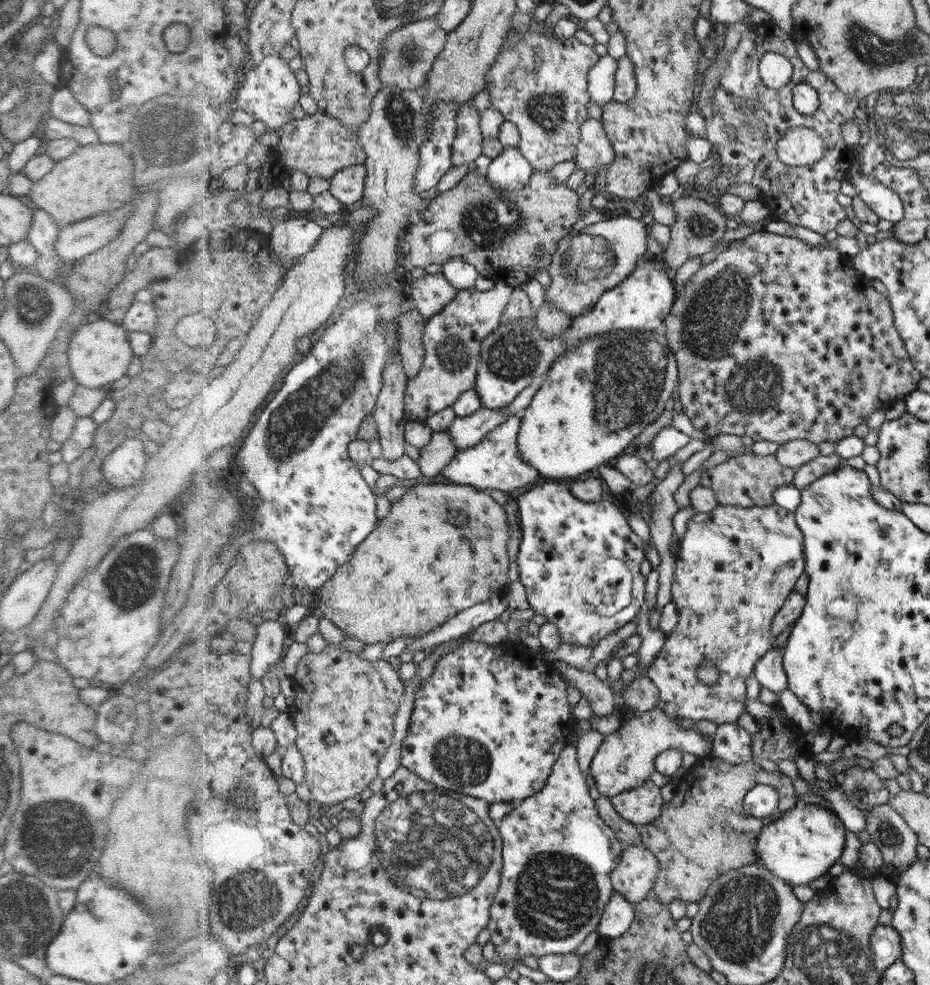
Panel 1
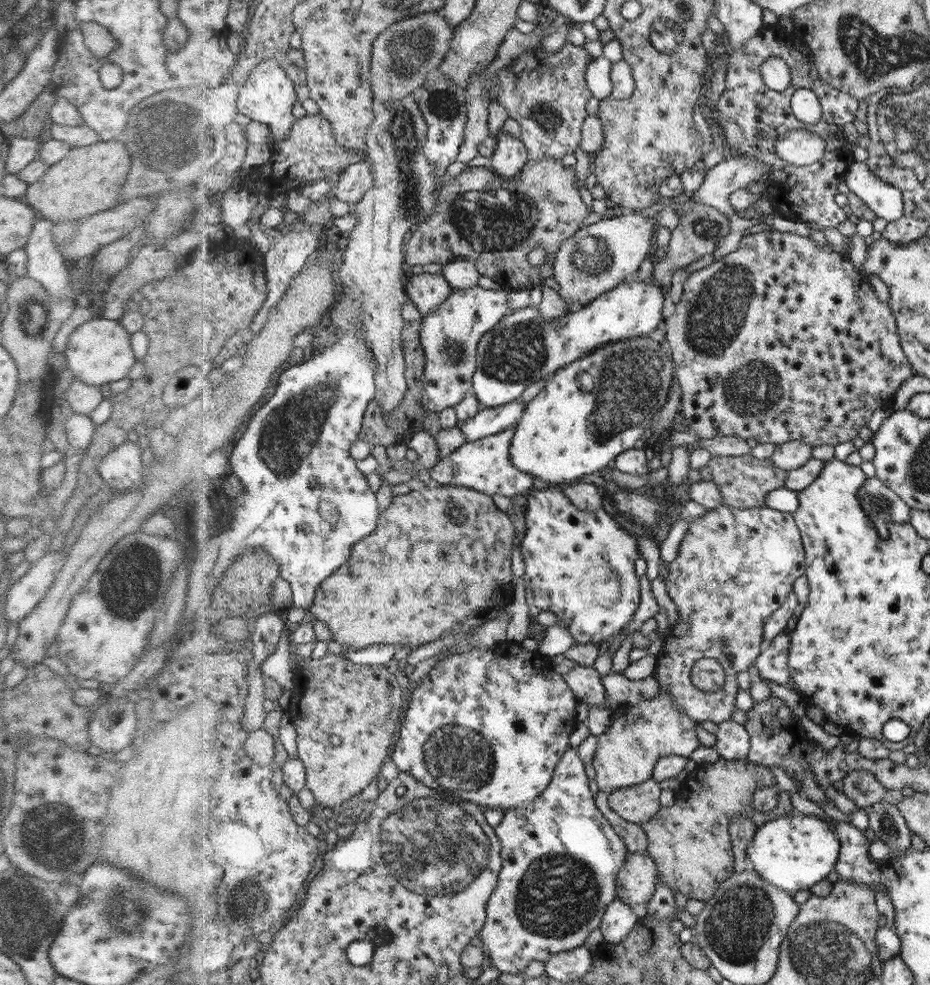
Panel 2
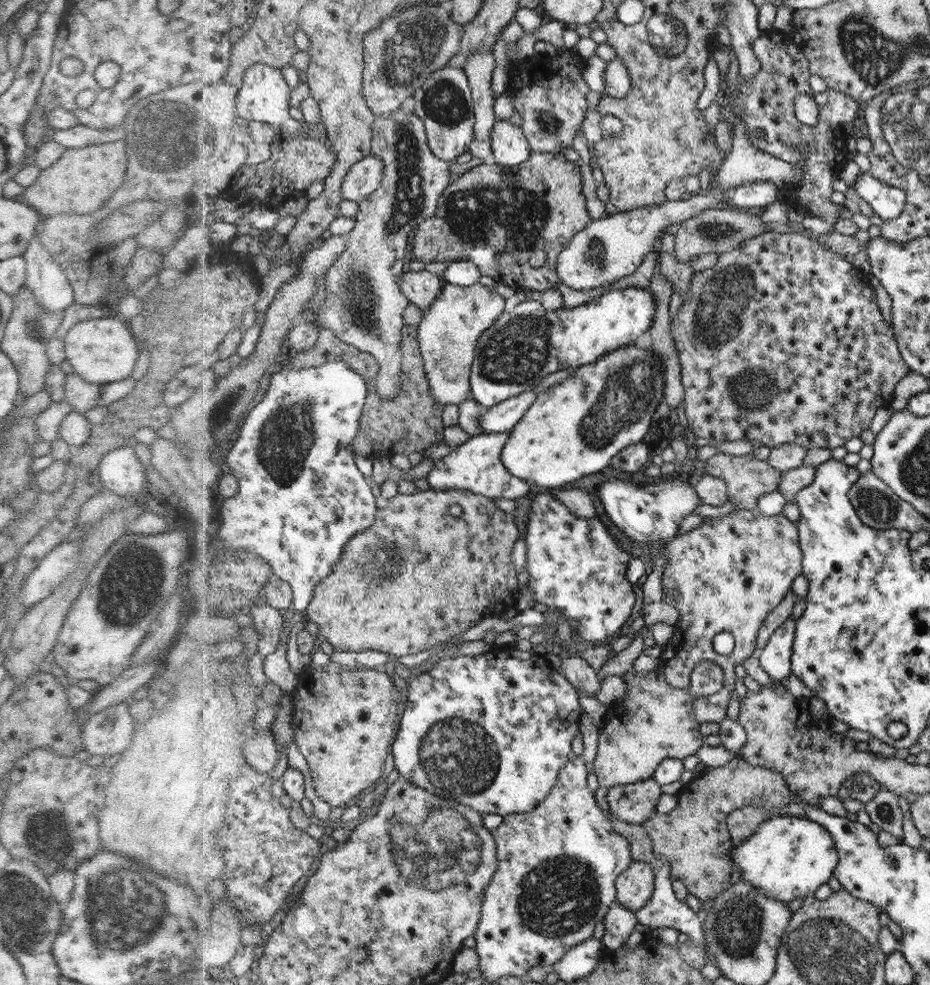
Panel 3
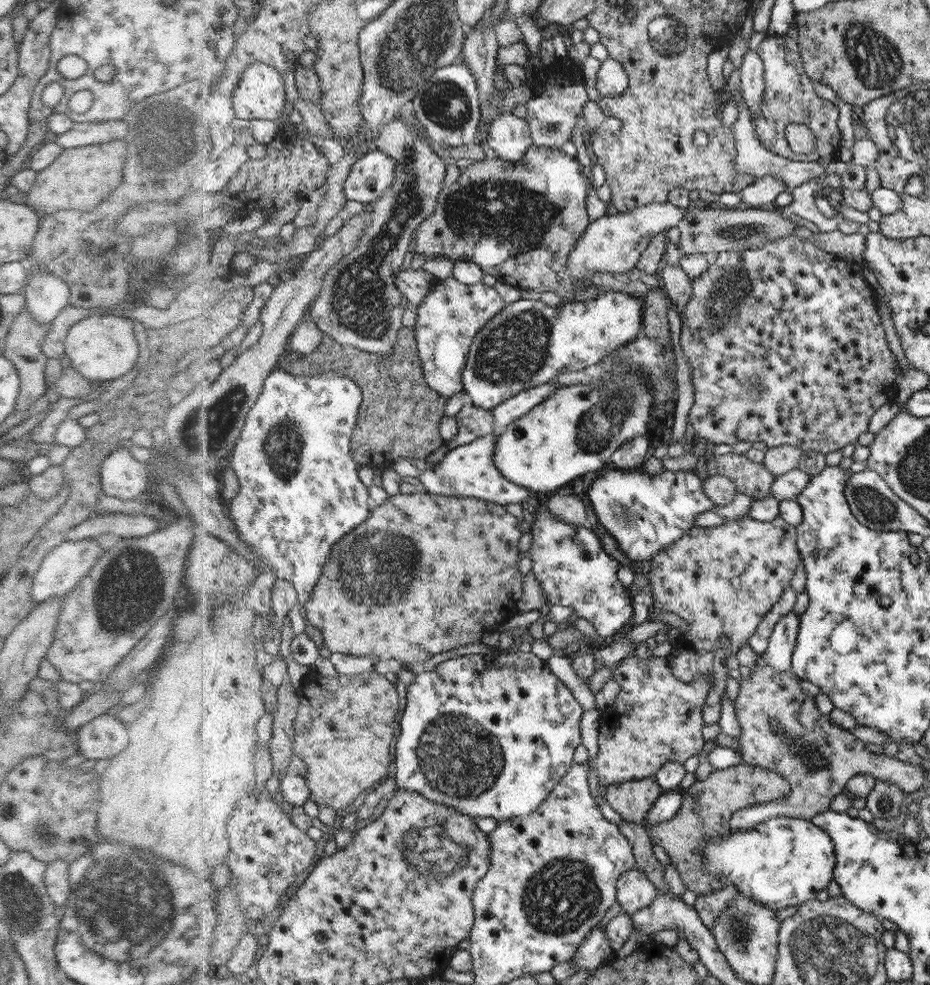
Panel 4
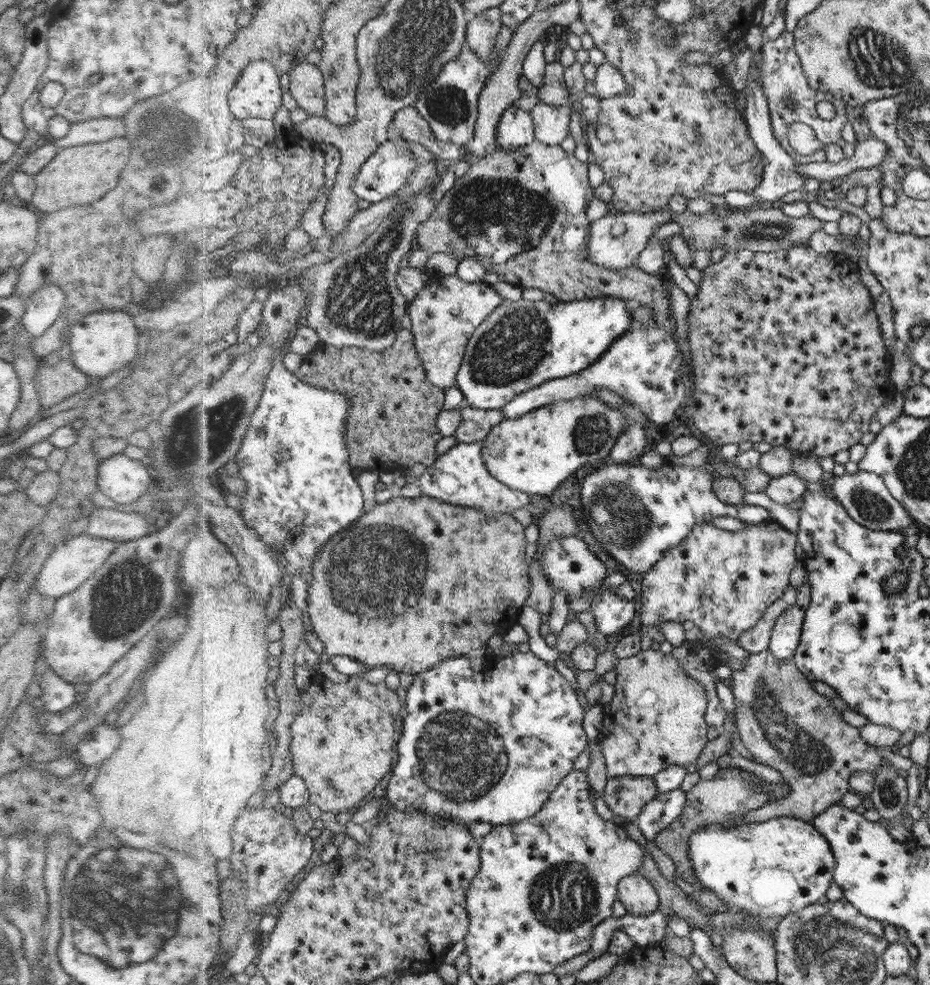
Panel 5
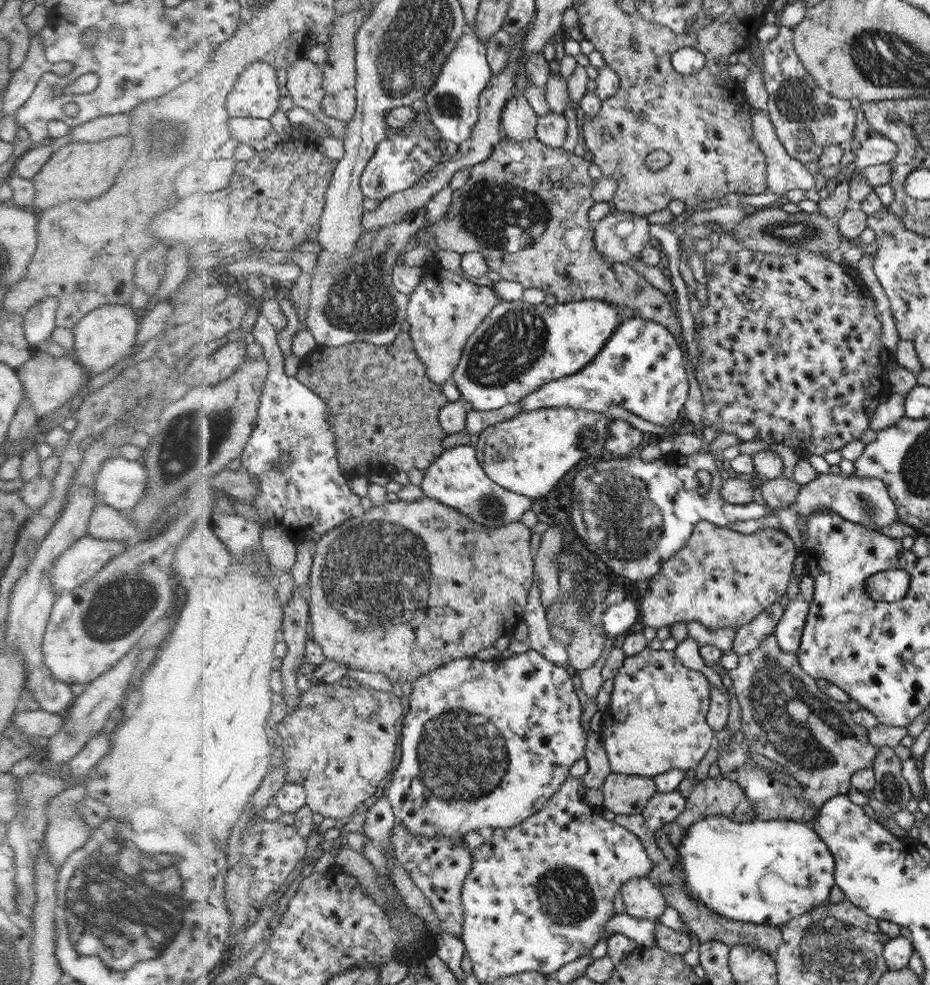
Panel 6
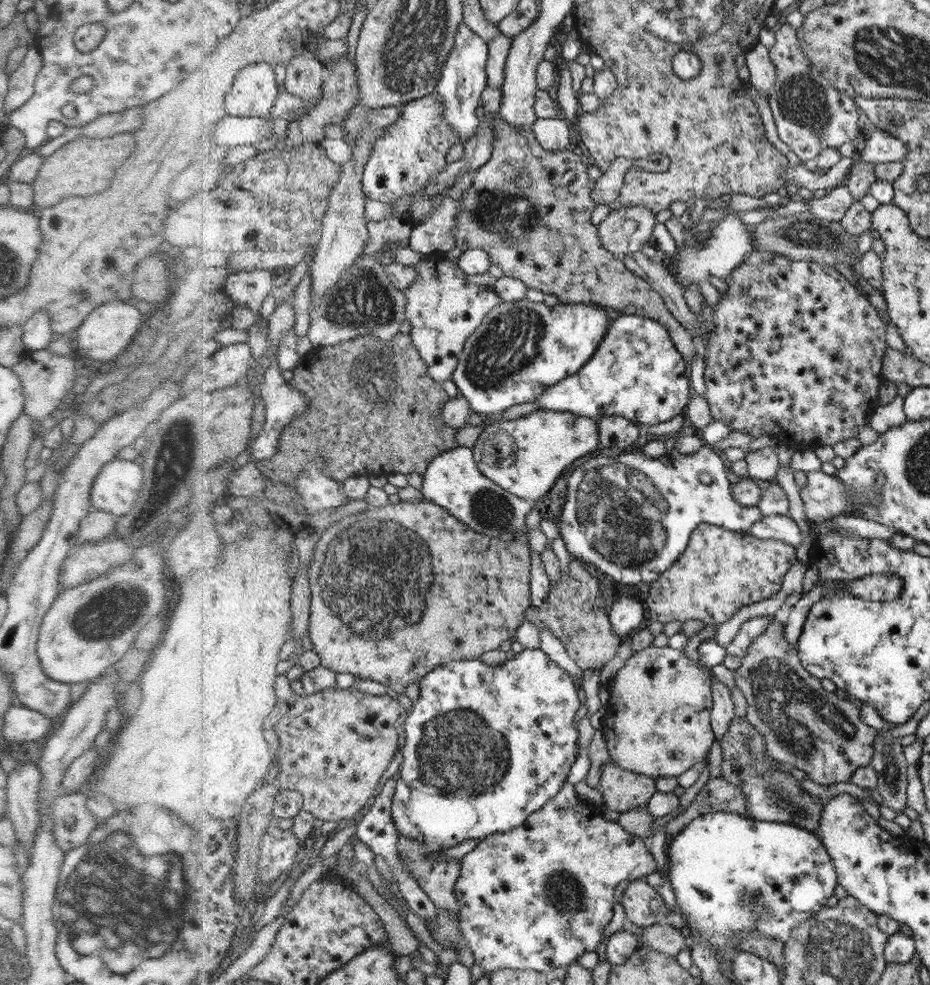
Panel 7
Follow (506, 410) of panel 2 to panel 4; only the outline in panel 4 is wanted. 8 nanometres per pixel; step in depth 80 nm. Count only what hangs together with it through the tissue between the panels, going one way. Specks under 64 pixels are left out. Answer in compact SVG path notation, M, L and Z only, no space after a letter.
M546 383L514 395L513 398L505 400L498 407L493 408L494 433L497 435L501 430L513 423L514 420L521 419L527 412L538 407L545 402L555 390L559 389L558 384Z

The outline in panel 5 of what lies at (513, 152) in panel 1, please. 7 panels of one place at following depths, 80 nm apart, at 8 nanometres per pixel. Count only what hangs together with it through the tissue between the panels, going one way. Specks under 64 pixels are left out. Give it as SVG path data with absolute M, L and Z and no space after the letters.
M510 105L497 124L496 148L516 152L518 147L532 143L536 138L536 125L530 111Z

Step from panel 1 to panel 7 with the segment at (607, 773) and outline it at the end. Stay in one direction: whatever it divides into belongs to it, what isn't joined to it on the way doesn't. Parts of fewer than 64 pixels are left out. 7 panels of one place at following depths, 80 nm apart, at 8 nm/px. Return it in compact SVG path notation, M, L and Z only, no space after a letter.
M651 645L634 652L608 685L610 701L603 726L610 760L614 760L620 769L652 778L679 777L687 770L698 767L698 762L704 762L714 744L714 734L710 730L710 680L710 676L694 664L682 649Z

